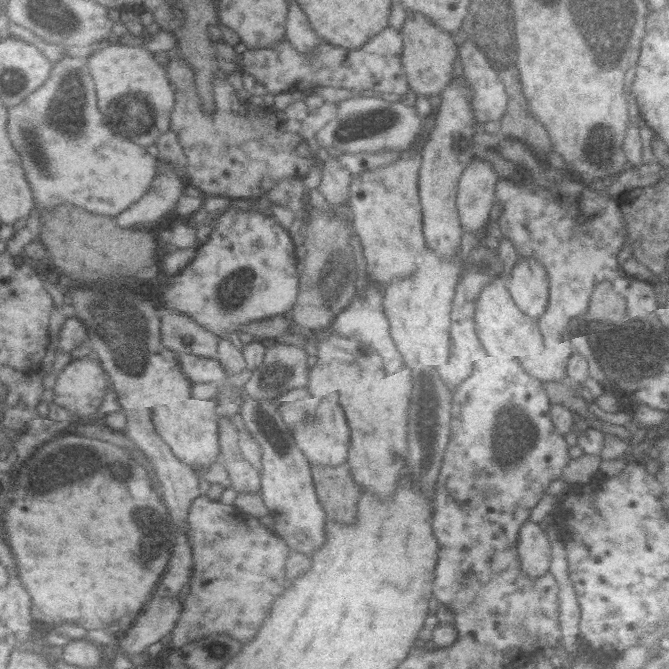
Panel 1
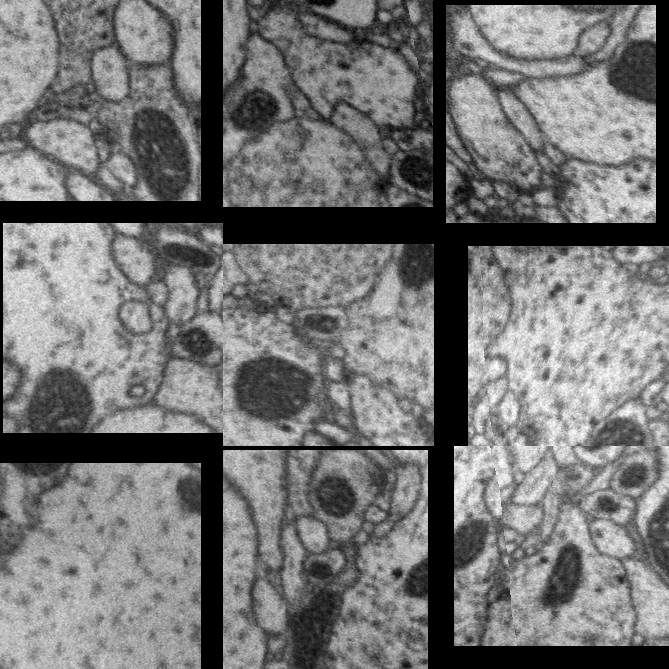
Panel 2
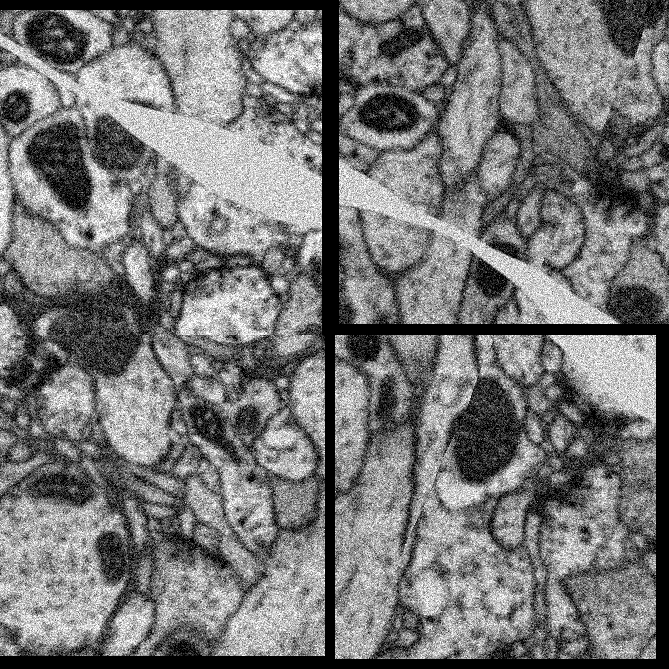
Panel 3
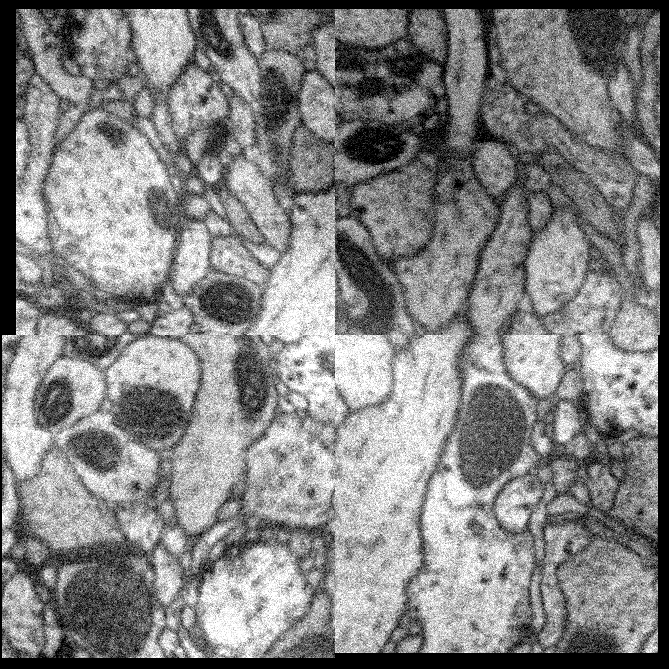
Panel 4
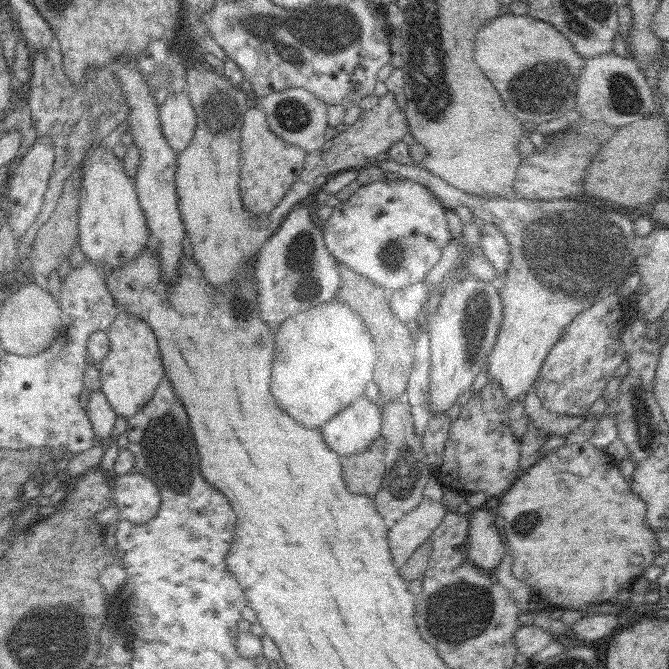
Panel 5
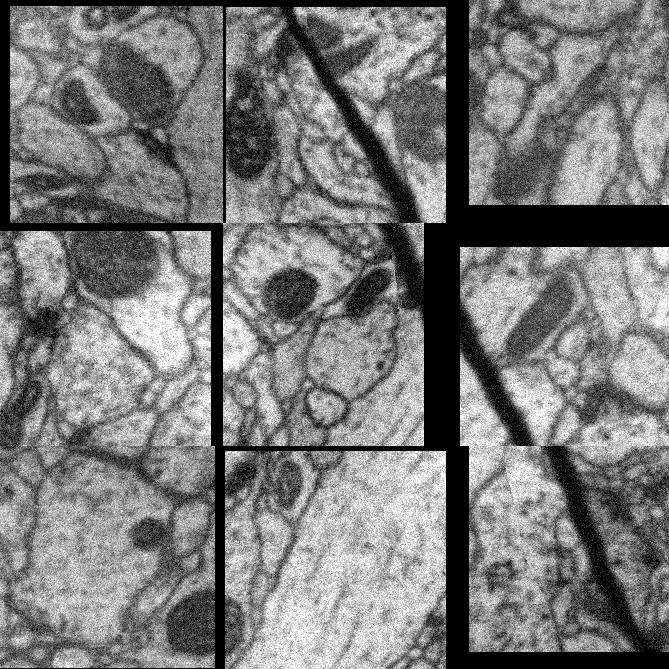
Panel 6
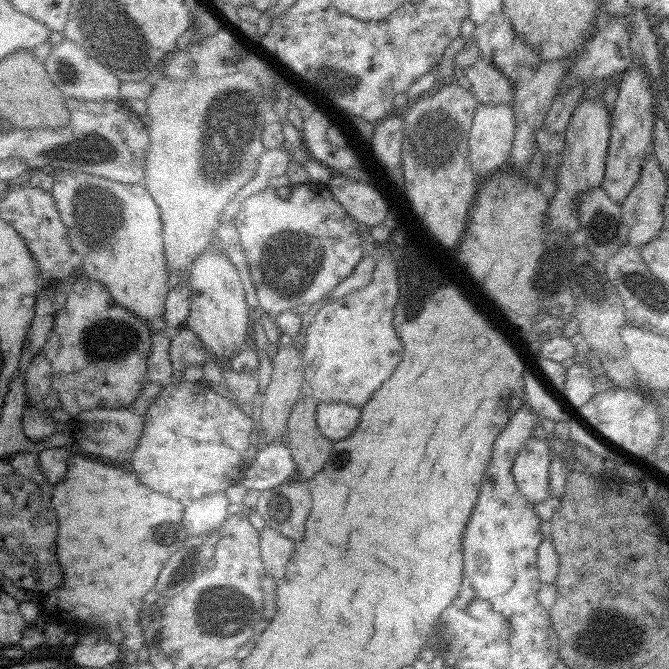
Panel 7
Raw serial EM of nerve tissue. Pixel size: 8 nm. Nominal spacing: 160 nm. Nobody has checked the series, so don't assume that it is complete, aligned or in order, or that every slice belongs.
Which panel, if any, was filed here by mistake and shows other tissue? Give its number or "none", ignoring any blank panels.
2

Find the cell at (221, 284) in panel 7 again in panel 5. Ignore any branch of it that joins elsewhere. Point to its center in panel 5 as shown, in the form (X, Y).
(466, 325)

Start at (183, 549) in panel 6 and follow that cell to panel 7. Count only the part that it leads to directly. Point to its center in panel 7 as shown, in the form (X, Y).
(205, 515)

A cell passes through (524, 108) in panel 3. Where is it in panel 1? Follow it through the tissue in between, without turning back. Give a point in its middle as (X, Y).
(490, 94)

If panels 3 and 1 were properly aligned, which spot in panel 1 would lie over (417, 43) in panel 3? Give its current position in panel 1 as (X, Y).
(398, 53)

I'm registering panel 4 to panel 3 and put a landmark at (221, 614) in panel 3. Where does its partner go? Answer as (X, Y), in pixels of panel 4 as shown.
(262, 282)

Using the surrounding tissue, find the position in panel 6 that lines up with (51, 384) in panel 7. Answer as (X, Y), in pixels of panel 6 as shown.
(48, 399)

